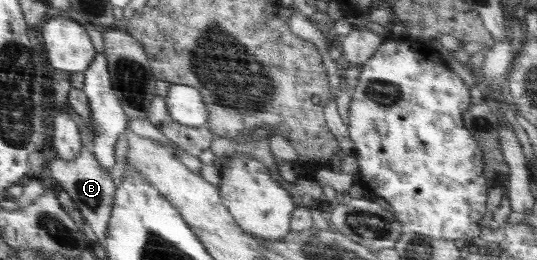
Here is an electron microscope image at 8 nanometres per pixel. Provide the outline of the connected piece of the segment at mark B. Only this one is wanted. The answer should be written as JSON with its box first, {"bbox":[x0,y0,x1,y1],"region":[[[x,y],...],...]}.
{"bbox":[46,148,116,242],"region":[[[82,148],[80,154],[71,160],[58,156],[48,164],[46,170],[48,176],[56,179],[58,188],[69,193],[71,201],[77,206],[99,242],[105,238],[108,235],[107,224],[111,224],[109,214],[112,214],[113,194],[116,194],[116,190],[111,173],[99,164],[92,149]]]}

